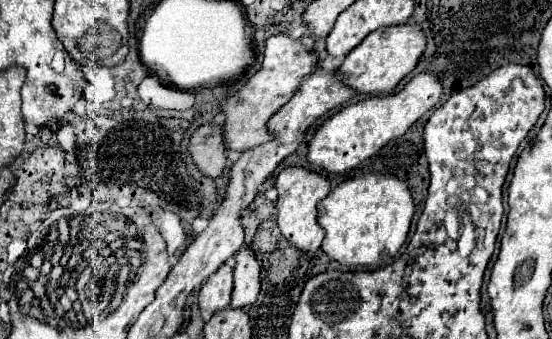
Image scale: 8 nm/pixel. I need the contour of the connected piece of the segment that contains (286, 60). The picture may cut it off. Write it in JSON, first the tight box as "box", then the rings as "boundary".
{"box":[220,35,316,151],"boundary":[[[274,35],[266,39],[260,71],[256,71],[236,95],[220,101],[220,111],[226,117],[222,127],[226,151],[248,151],[266,143],[270,139],[270,133],[266,131],[268,119],[294,95],[300,81],[314,71],[314,65],[316,55],[312,51],[306,51],[300,41],[290,39],[288,35]]]}

